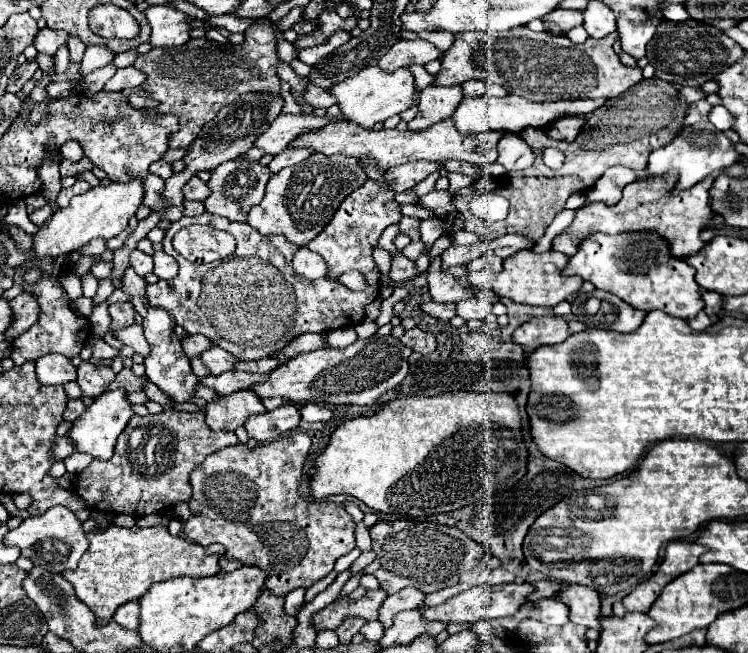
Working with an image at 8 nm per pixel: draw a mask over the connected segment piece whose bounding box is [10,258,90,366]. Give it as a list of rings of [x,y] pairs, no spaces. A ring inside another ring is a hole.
[[[36,258],[24,260],[24,264],[22,264],[24,268],[16,270],[16,276],[14,276],[14,282],[16,282],[18,286],[22,286],[24,292],[32,292],[32,294],[36,296],[38,304],[40,304],[38,322],[36,322],[30,330],[26,330],[22,336],[18,336],[18,338],[12,342],[12,354],[10,354],[10,358],[14,360],[16,366],[20,366],[20,364],[24,364],[24,362],[28,362],[28,360],[38,360],[38,358],[44,356],[46,352],[60,352],[60,354],[64,354],[66,358],[72,358],[72,356],[80,354],[80,350],[84,348],[86,340],[90,338],[90,322],[88,322],[88,318],[76,314],[76,312],[70,308],[70,298],[68,298],[66,290],[62,288],[60,280],[58,280],[58,278],[52,280],[52,268],[54,268],[56,260],[54,260],[54,258],[46,258],[46,260],[48,260],[48,262],[46,262],[44,266],[38,264],[38,268],[44,270],[44,276],[42,276],[42,280],[40,280],[38,284],[26,284],[26,282],[22,280],[22,274],[24,274],[28,268],[36,266]]]

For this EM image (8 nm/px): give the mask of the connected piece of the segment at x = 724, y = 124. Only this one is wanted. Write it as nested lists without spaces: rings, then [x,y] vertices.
[[[716,106],[710,112],[710,122],[718,128],[718,130],[730,130],[732,128],[732,114],[724,108],[724,106]]]

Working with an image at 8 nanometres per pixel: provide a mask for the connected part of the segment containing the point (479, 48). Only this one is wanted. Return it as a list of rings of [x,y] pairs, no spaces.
[[[522,26],[520,36],[500,36],[500,34],[458,34],[450,50],[444,52],[442,70],[436,74],[436,86],[454,86],[466,80],[478,78],[484,82],[494,82],[506,88],[508,94],[516,94],[534,102],[542,100],[570,100],[570,98],[616,98],[630,86],[642,80],[642,68],[624,66],[618,54],[612,50],[618,34],[610,34],[604,40],[588,38],[584,44],[574,44],[566,36],[552,36],[548,32],[532,32]]]

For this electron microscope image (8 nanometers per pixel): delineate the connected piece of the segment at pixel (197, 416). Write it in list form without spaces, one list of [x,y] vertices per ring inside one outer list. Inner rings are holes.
[[[164,410],[160,414],[146,414],[146,416],[132,416],[124,432],[118,436],[118,444],[114,448],[114,456],[110,460],[92,460],[76,478],[76,492],[84,500],[100,500],[96,510],[112,512],[112,514],[152,514],[168,510],[180,502],[188,502],[192,498],[190,488],[190,472],[202,464],[202,460],[224,448],[234,446],[240,440],[234,432],[212,432],[204,420],[204,412],[176,412]]]

